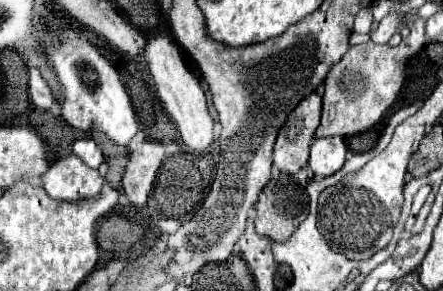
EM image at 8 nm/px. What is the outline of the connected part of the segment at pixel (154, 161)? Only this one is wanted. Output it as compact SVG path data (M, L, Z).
M145 139L139 147L131 151L123 173L123 189L133 207L141 209L145 205L163 157L165 157L165 145L149 139Z

